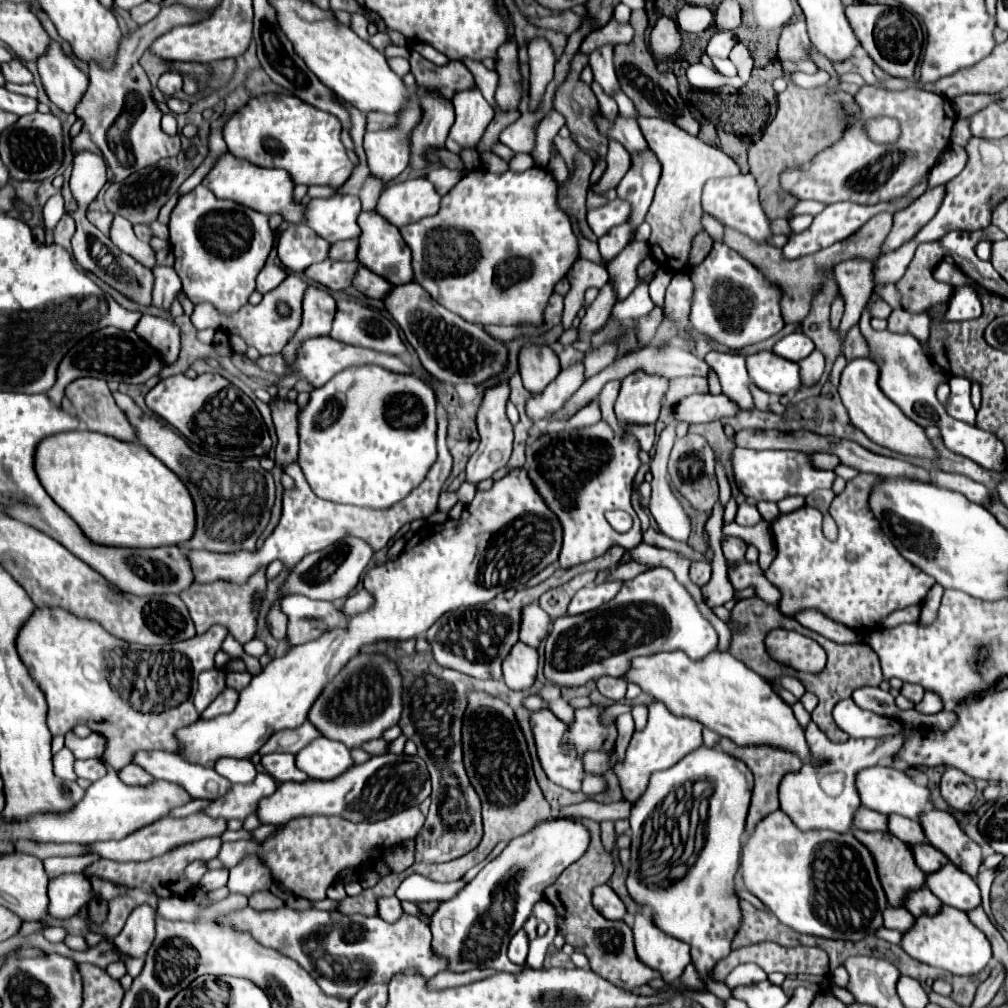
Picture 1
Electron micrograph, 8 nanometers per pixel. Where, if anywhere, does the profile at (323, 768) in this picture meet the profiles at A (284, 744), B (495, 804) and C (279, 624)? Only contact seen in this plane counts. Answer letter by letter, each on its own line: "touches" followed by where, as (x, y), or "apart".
A: touches (308, 743)
B: apart
C: apart

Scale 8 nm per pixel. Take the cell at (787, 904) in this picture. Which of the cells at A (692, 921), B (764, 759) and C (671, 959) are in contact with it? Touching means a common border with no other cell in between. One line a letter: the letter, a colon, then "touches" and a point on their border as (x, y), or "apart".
A: touches (740, 854)
B: touches (762, 820)
C: apart

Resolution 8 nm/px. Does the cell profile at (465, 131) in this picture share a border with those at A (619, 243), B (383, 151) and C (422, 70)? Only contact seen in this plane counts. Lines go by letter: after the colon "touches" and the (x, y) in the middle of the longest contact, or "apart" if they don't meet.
A: apart
B: apart
C: touches (462, 90)

